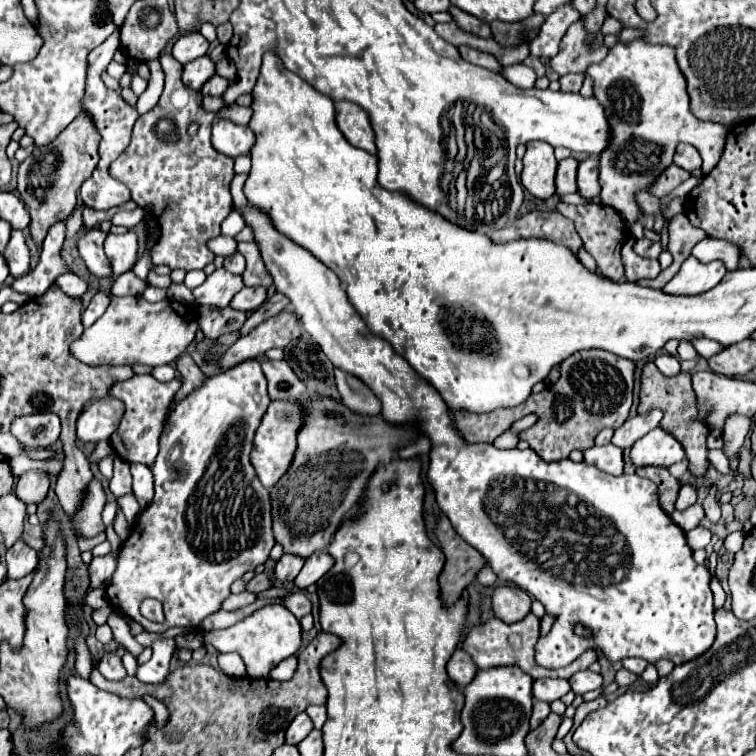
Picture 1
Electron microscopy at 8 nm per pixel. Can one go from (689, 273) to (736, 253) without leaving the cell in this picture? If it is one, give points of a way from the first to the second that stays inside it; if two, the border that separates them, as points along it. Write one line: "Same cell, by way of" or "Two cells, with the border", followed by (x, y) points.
Two cells, with the border (691, 255), (695, 256), (698, 260), (700, 260), (700, 262), (703, 263), (708, 263), (714, 260), (720, 260), (720, 262), (724, 263), (727, 272)

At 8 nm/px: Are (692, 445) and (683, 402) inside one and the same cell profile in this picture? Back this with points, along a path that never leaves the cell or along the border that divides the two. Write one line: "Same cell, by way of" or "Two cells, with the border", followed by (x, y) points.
Same cell, by way of (684, 424)

